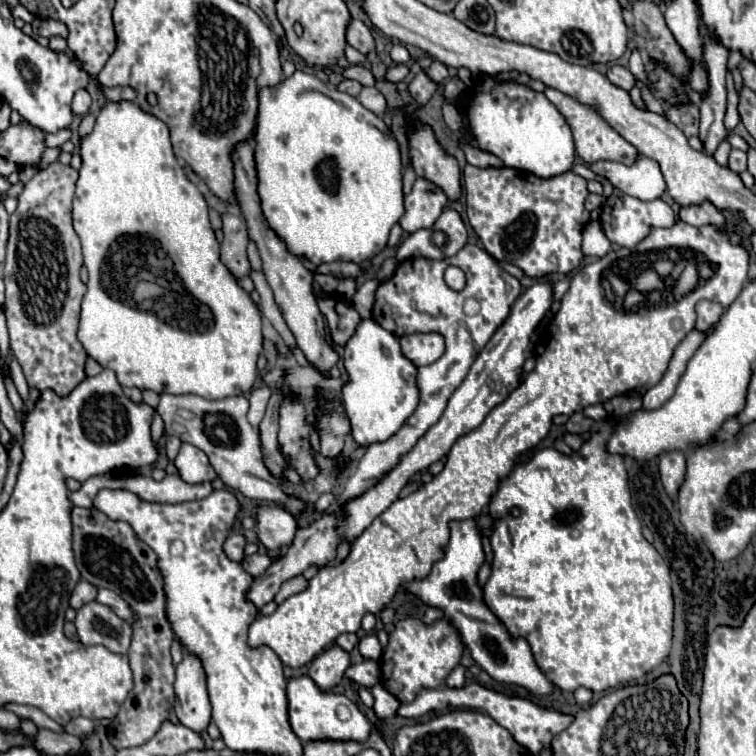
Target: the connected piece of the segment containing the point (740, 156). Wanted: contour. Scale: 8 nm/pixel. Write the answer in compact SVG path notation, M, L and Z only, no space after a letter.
M733 149L731 155L729 155L729 169L737 171L737 173L743 173L747 169L747 153L743 153L739 149Z

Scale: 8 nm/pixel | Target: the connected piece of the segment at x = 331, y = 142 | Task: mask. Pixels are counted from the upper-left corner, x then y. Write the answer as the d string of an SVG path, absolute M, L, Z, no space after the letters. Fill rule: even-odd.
M295 71L275 87L263 87L259 91L257 131L255 139L255 169L257 169L257 193L261 199L261 211L269 227L285 243L287 251L299 259L307 259L315 265L333 261L361 263L379 255L385 245L391 227L403 215L403 191L401 191L401 153L395 135L389 127L365 109L355 97L329 89L317 77L303 71ZM325 159L335 159L337 165L337 191L329 193L317 179L317 165Z

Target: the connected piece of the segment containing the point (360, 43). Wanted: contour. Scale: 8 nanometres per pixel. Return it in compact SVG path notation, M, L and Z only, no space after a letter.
M351 21L347 27L347 43L361 51L363 55L375 51L375 39L369 31L369 27L363 21Z

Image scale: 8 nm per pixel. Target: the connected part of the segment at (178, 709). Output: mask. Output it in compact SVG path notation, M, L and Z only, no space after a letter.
M185 655L177 665L175 679L175 715L181 725L191 731L205 731L211 721L211 705L201 661L195 655Z

